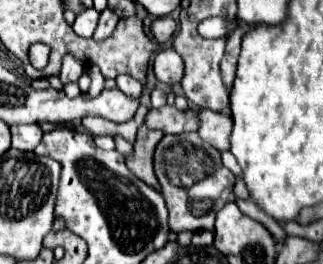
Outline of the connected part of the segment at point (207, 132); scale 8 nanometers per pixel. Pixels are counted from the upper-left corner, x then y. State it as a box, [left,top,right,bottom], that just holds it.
[200,109,232,151]

